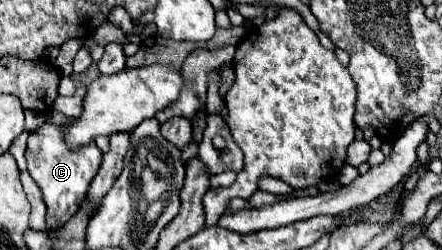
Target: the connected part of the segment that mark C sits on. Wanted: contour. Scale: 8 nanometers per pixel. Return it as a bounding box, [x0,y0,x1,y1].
[28,123,102,231]

